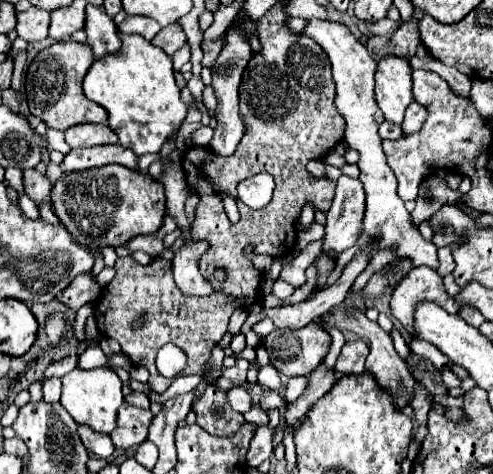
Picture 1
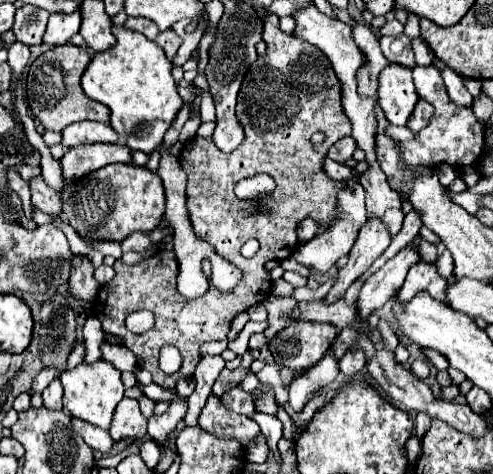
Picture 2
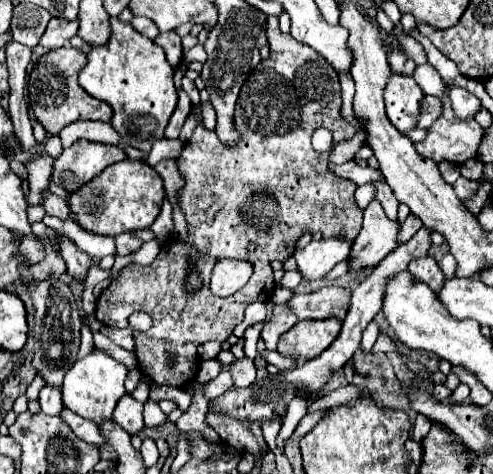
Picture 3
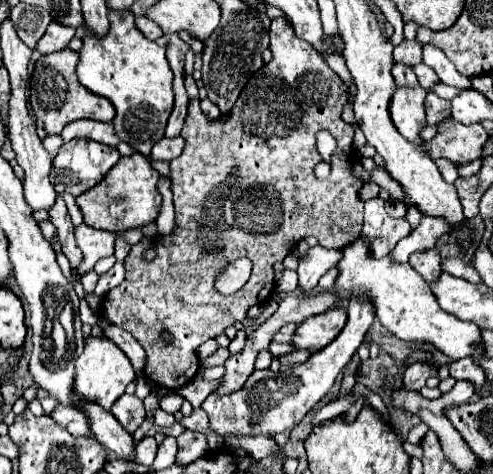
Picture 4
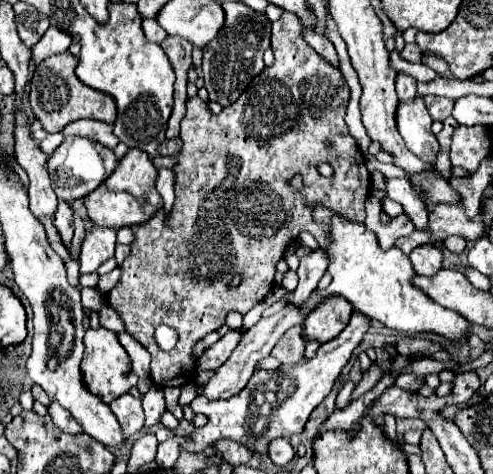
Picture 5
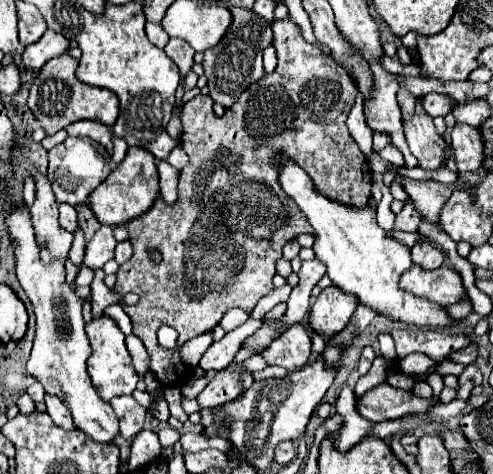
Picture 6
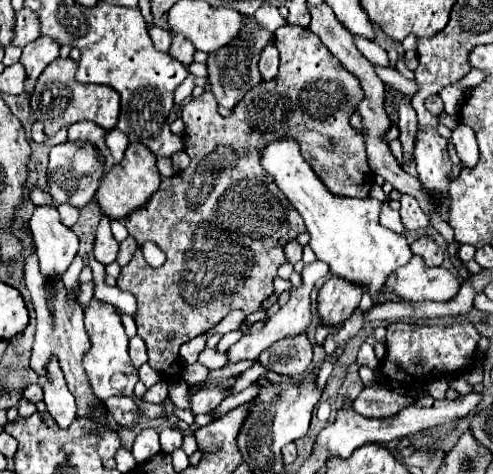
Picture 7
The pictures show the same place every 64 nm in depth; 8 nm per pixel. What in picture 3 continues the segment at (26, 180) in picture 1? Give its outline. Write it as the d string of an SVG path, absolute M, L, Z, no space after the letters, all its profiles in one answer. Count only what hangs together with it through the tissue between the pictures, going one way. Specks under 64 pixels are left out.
M46 192L42 208L46 210L46 214L50 214L50 216L58 216L58 218L68 218L68 214L70 214L66 200L64 200L62 196L52 194L52 192Z

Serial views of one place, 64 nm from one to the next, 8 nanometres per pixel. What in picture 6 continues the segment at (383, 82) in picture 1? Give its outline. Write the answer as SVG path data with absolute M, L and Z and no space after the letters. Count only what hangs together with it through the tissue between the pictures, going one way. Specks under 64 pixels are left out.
M412 114L410 118L402 118L402 122L410 152L418 158L420 168L424 170L440 168L444 154L444 140L436 132L432 118L428 114Z

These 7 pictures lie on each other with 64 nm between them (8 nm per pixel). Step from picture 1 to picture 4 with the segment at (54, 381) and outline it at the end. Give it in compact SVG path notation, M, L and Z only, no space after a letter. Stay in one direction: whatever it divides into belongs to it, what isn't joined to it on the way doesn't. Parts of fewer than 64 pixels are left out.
M38 388L38 400L40 400L46 414L50 414L58 406L58 400L54 396L48 396L48 392L44 392L42 388Z

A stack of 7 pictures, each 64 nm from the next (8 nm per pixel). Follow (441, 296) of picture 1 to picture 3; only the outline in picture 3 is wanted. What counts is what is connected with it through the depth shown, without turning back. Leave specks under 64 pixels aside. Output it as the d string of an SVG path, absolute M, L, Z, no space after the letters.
M430 254L424 256L424 258L412 260L412 262L408 264L408 272L412 274L412 280L428 284L434 292L438 292L438 290L444 286L444 280L446 280L444 274L442 274L442 270L438 268L436 260L434 260Z

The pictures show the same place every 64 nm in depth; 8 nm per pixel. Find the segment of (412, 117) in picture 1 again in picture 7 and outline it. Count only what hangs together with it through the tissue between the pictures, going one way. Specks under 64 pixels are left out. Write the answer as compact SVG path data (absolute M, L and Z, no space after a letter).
M436 94L436 96L428 96L426 102L424 102L424 106L426 106L426 110L432 112L434 116L440 116L440 114L444 112L444 104L442 104L442 100L440 100L438 94Z

